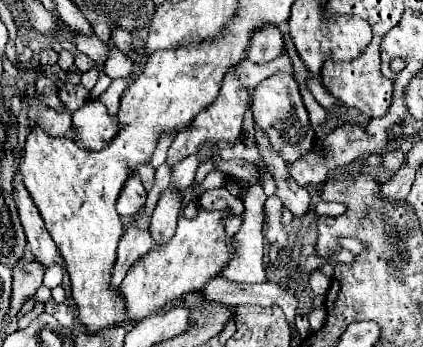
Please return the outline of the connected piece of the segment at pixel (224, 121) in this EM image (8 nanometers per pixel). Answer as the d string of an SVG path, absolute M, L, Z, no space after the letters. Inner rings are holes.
M230 66L222 78L222 88L220 88L220 94L218 98L214 100L212 106L208 106L206 110L202 110L194 122L180 134L176 134L170 150L168 150L168 158L166 158L166 164L172 168L176 166L178 162L182 162L186 156L190 154L196 154L198 150L202 150L206 144L212 148L212 162L220 160L220 142L228 142L228 144L236 144L242 140L242 120L244 120L244 114L248 110L248 96L250 96L250 90L242 86L242 82L238 80L238 74L236 74L236 68L238 66Z

